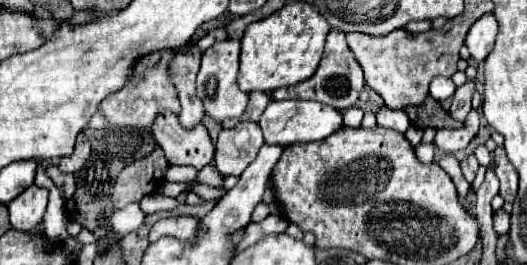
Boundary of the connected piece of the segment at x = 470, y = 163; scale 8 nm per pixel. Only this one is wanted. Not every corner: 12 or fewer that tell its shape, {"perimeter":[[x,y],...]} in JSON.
{"perimeter":[[474,155],[462,161],[462,173],[472,185],[478,161]]}

